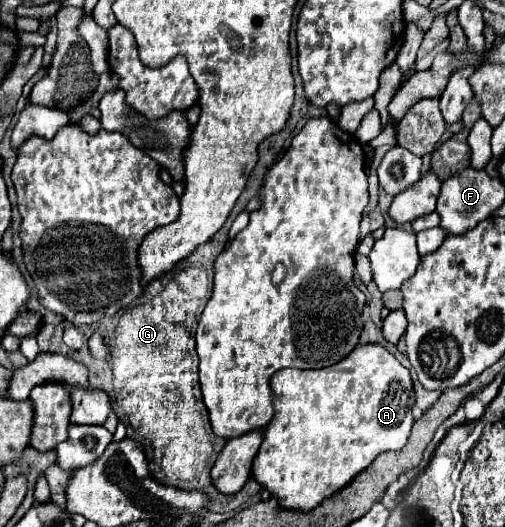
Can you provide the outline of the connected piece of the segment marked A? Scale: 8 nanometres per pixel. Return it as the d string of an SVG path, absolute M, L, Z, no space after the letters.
M357 345L337 367L327 369L281 369L271 377L275 415L265 427L263 443L253 461L253 479L271 491L285 509L311 511L323 499L335 495L351 479L367 469L379 453L399 451L413 427L411 407L415 403L409 369L405 369L381 345Z

